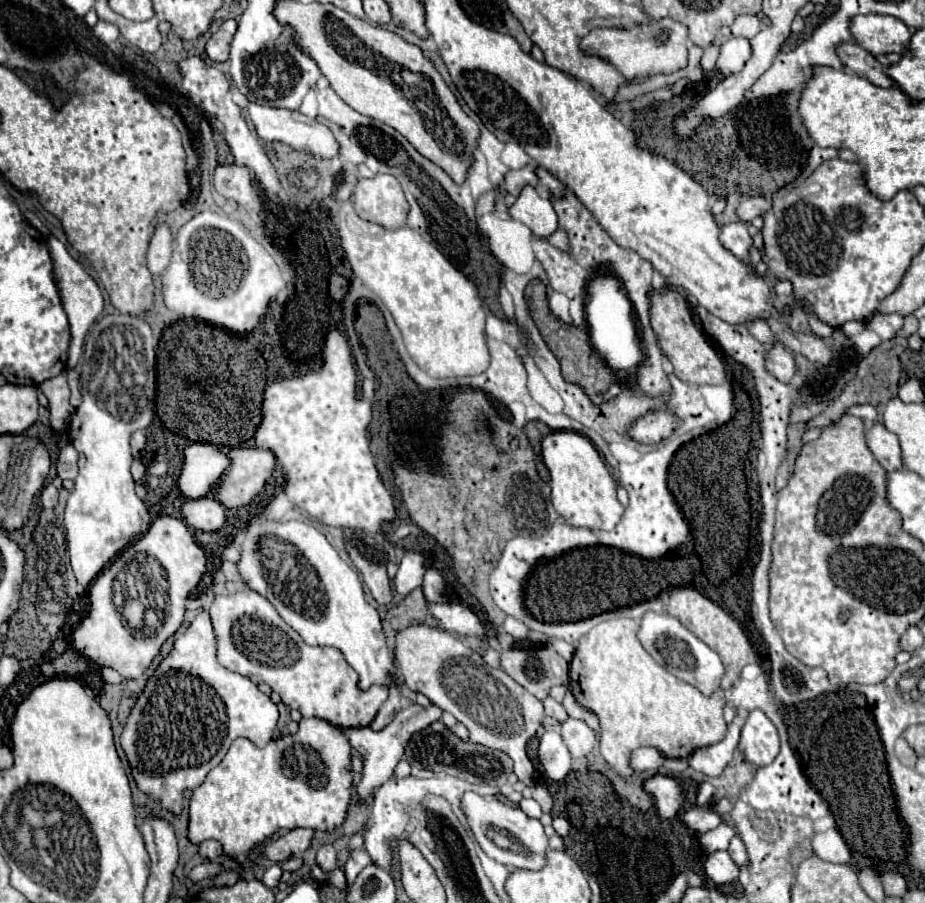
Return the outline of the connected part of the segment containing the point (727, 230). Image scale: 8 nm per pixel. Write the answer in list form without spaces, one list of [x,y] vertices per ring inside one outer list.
[[[731,222],[731,224],[721,226],[719,240],[731,254],[735,254],[741,260],[749,254],[749,248],[753,242],[747,232],[747,226],[743,222]]]

